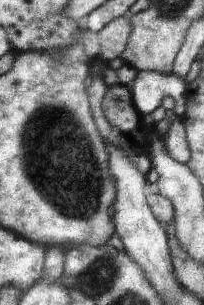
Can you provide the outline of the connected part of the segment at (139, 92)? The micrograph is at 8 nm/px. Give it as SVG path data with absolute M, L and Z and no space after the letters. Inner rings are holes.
M138 70L133 87L135 107L143 114L150 115L160 107L164 97L172 97L178 105L186 105L184 91L186 82L176 72Z

